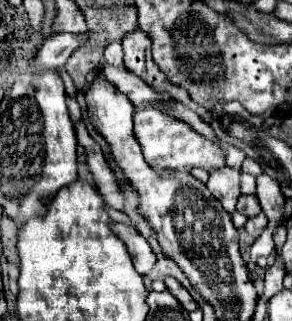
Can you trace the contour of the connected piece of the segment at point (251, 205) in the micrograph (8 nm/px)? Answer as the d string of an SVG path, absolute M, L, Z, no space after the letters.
M239 196L237 200L237 212L245 214L245 216L257 216L261 212L261 204L257 200L257 196Z

